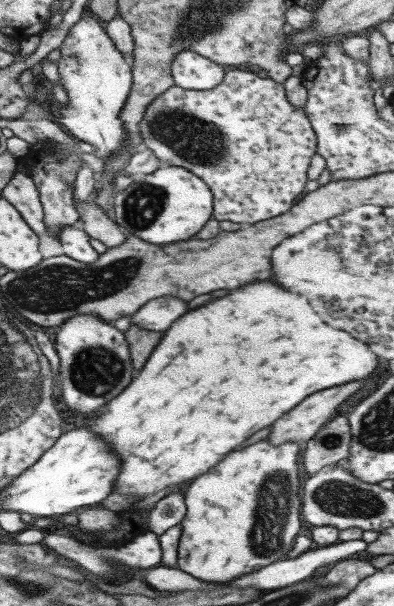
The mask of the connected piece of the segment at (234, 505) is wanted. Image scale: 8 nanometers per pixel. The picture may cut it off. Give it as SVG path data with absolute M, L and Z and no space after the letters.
M260 440L239 452L227 454L207 474L195 478L183 494L186 514L180 524L182 533L177 550L177 568L207 584L226 586L245 574L287 559L301 530L302 500L299 498L301 484L297 457L302 448L299 442L273 446L269 440Z

